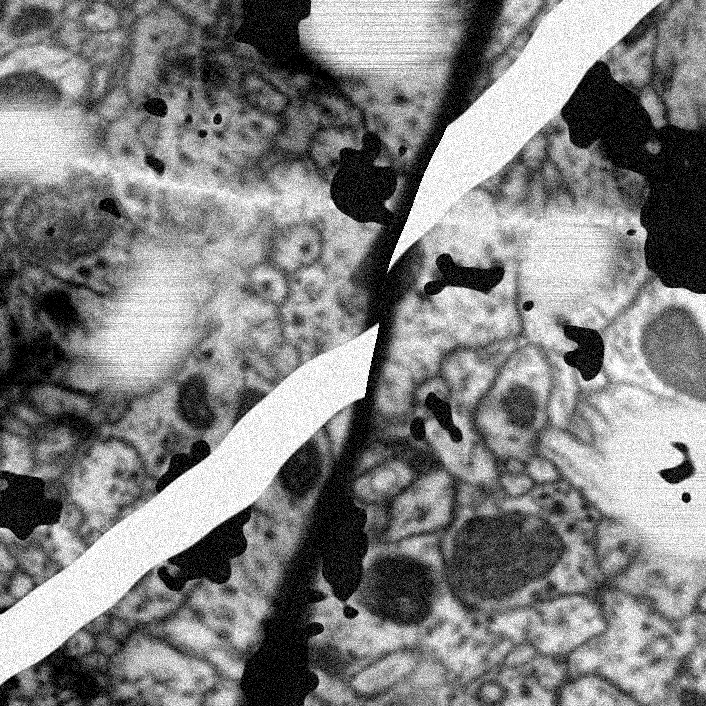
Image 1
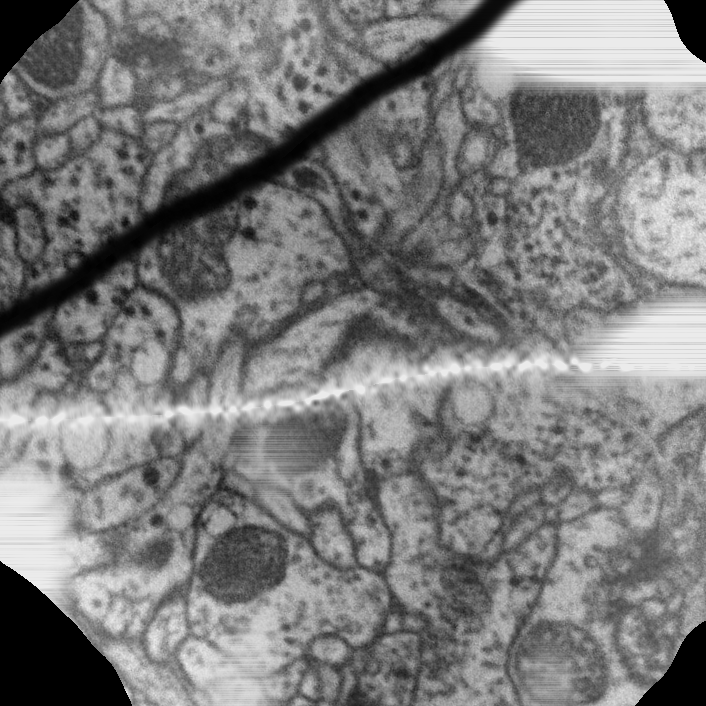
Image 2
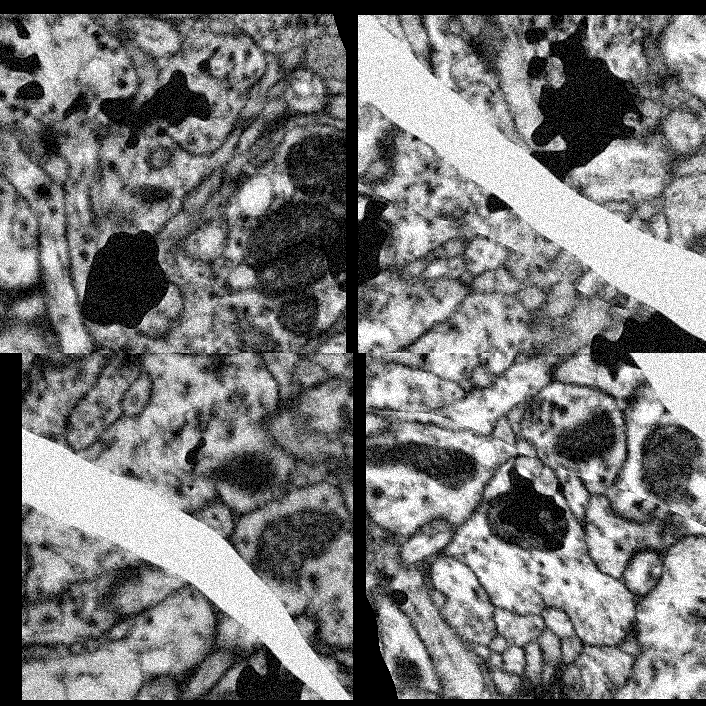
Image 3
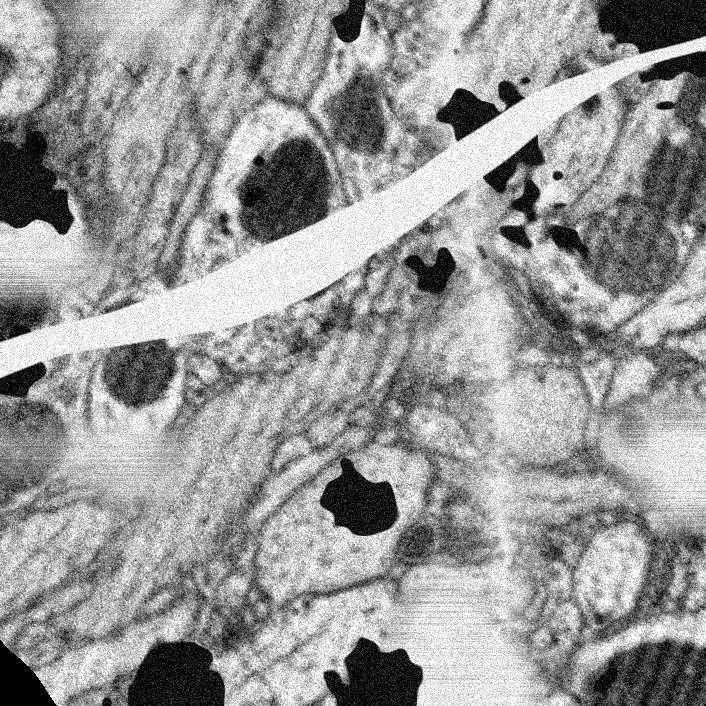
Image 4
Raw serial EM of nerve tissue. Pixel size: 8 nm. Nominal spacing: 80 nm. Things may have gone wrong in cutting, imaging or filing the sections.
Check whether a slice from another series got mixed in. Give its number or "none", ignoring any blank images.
4

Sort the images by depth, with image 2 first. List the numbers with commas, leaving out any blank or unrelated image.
2, 3, 1

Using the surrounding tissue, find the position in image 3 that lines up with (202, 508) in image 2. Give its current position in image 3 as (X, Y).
(509, 457)

